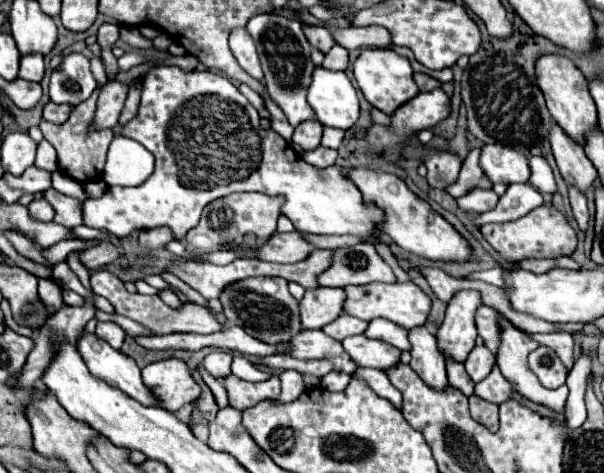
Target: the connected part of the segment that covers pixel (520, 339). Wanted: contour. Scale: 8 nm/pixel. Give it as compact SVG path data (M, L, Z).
M508 320L502 322L502 344L498 350L498 366L502 374L516 386L516 390L538 404L546 404L548 408L560 412L568 398L568 386L560 386L558 390L548 390L540 386L540 380L534 376L534 372L528 368L526 358L528 354L538 348L538 342L524 336L520 330L516 330Z

